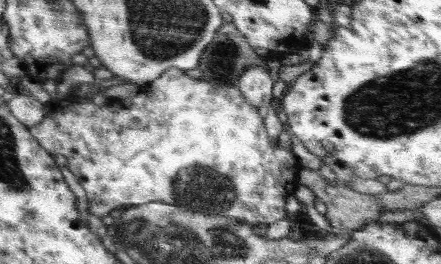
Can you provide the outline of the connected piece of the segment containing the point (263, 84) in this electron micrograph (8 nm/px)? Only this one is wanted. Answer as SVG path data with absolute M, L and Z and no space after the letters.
M267 61L262 66L250 66L239 76L238 87L244 98L256 108L264 111L270 105L273 81L270 70L273 62Z

